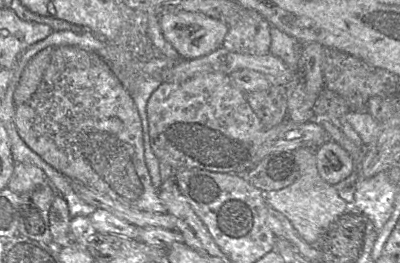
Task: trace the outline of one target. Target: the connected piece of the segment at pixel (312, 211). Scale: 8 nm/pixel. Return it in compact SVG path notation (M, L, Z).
M302 147L292 153L298 166L296 180L285 188L269 191L264 195L267 205L285 215L299 235L307 243L313 244L320 239L329 224L349 210L350 207L338 195L334 187L319 176L316 167L315 148Z

